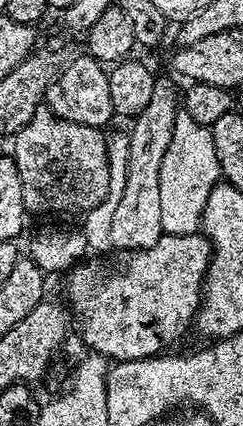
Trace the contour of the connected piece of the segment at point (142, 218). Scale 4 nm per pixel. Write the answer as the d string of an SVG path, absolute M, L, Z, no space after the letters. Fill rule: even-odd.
M159 79L155 83L151 101L139 116L133 117L134 129L128 132L130 149L126 159L126 182L112 218L110 235L110 243L115 249L151 248L164 234L160 222L160 168L180 115L180 92L174 89L175 81L170 80Z

